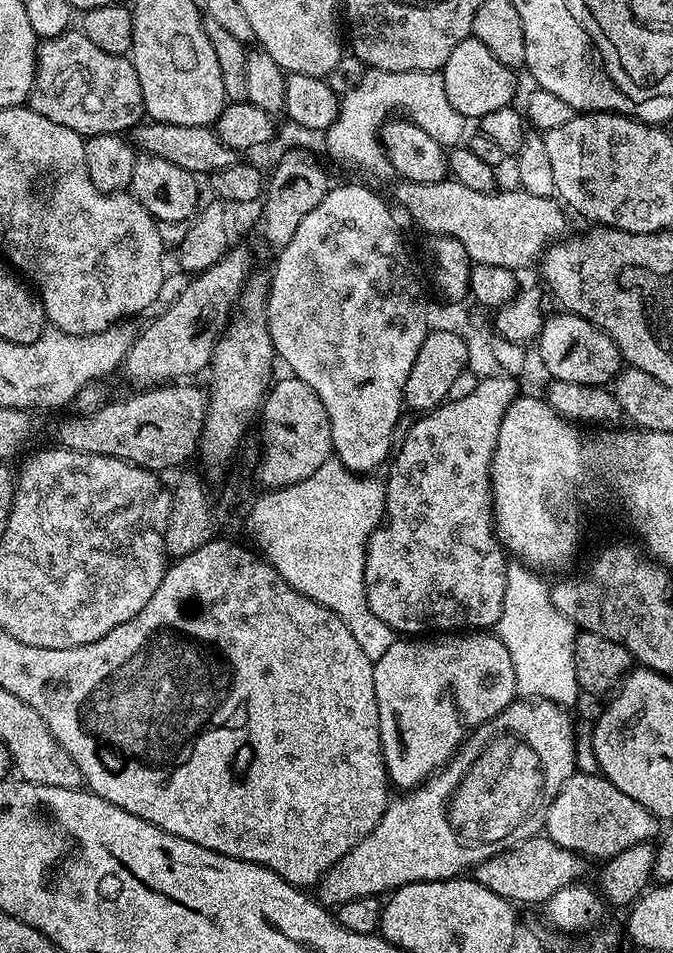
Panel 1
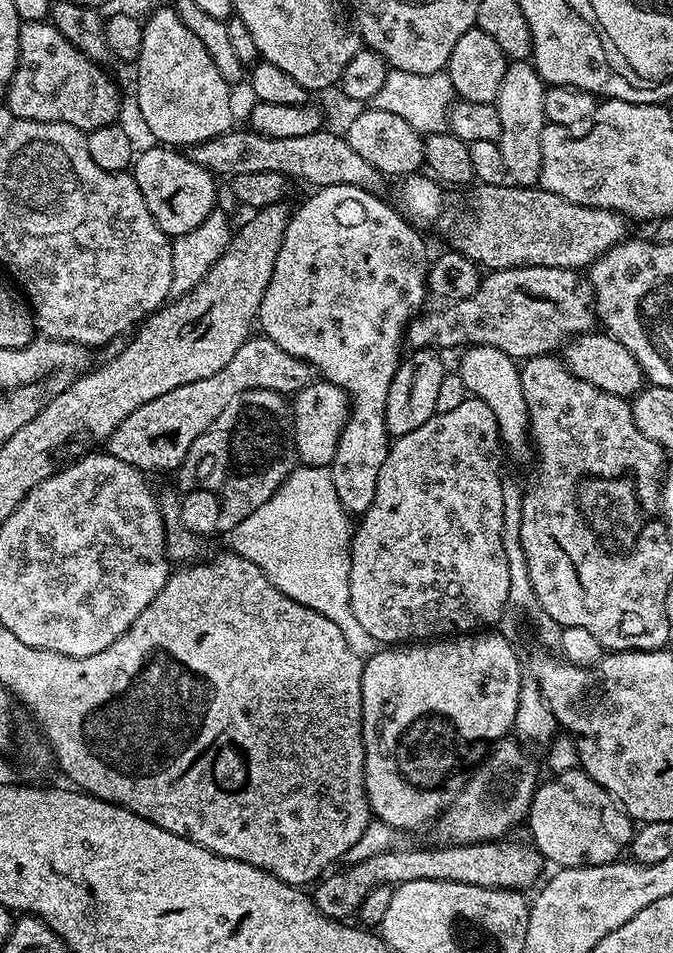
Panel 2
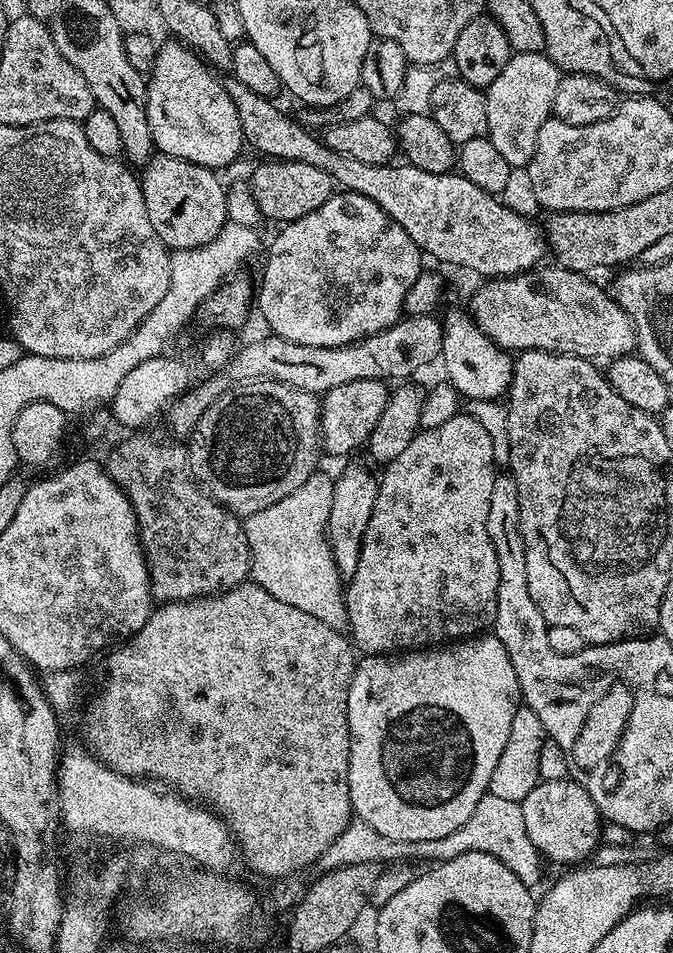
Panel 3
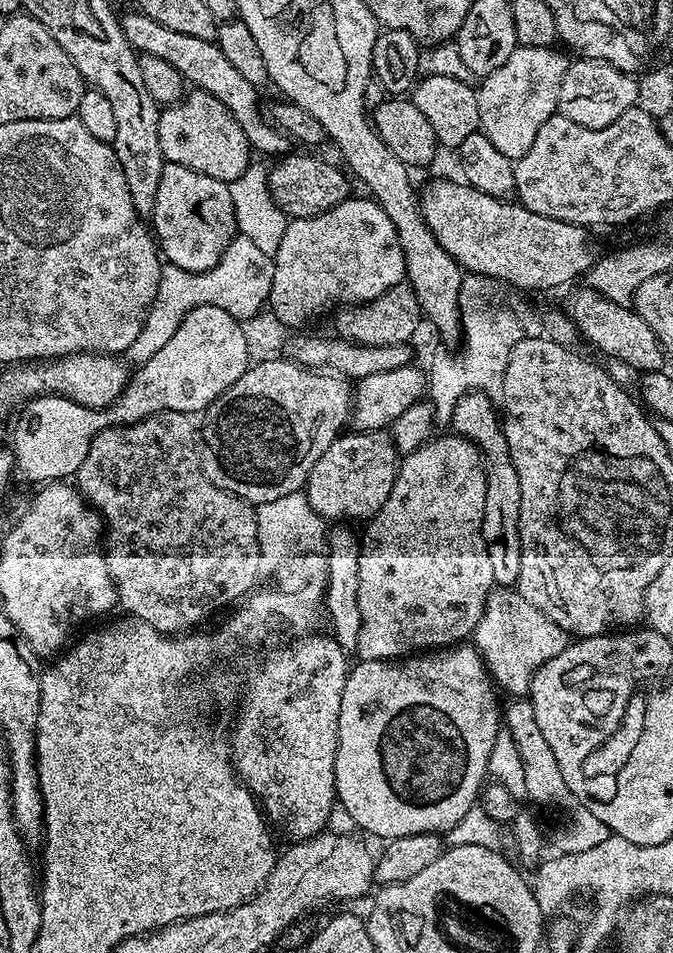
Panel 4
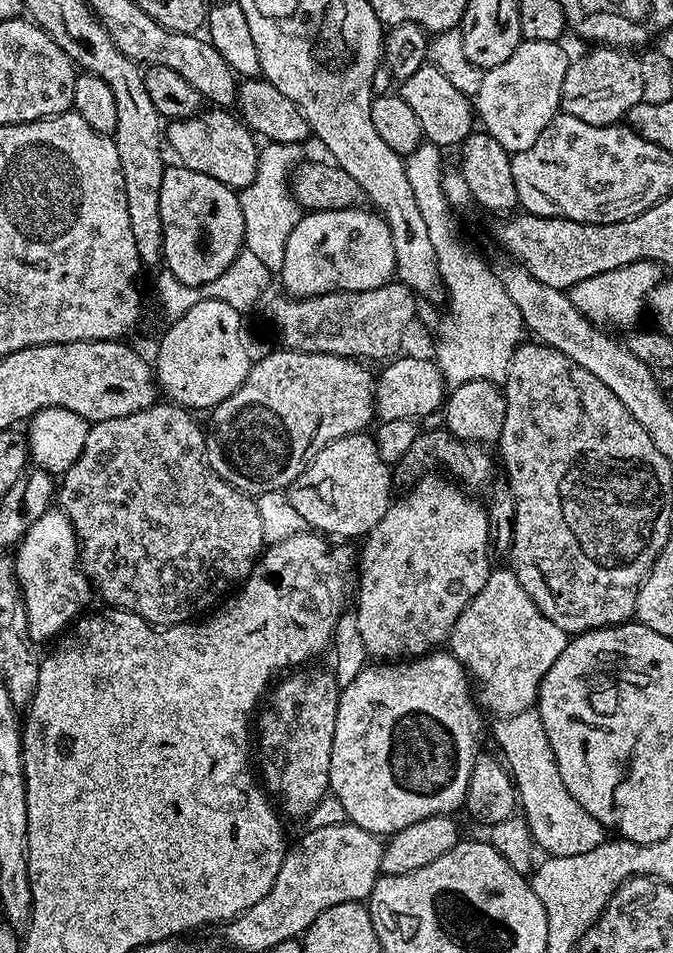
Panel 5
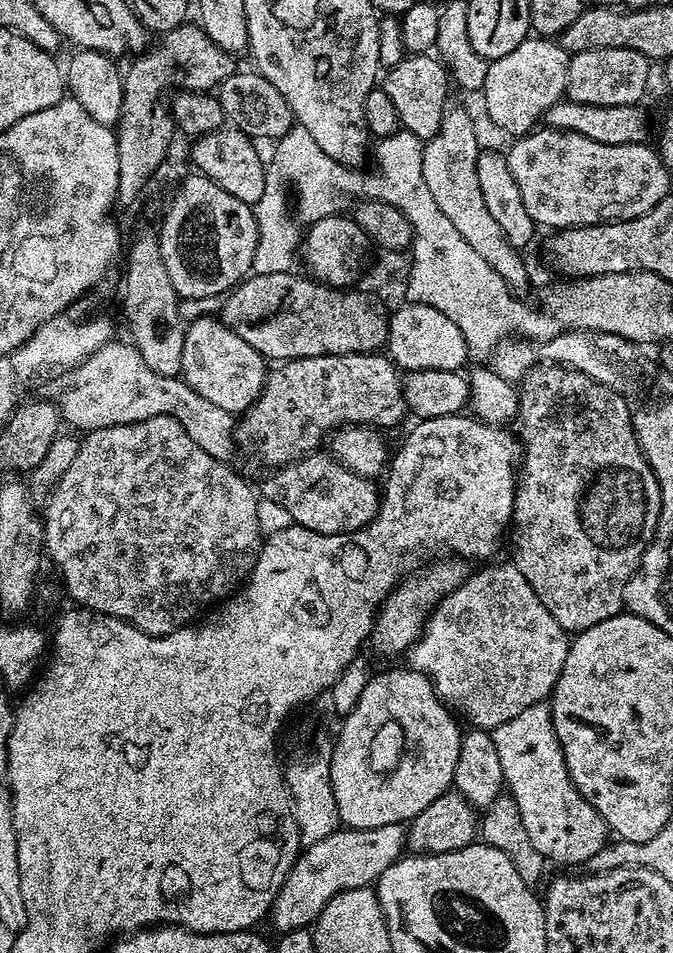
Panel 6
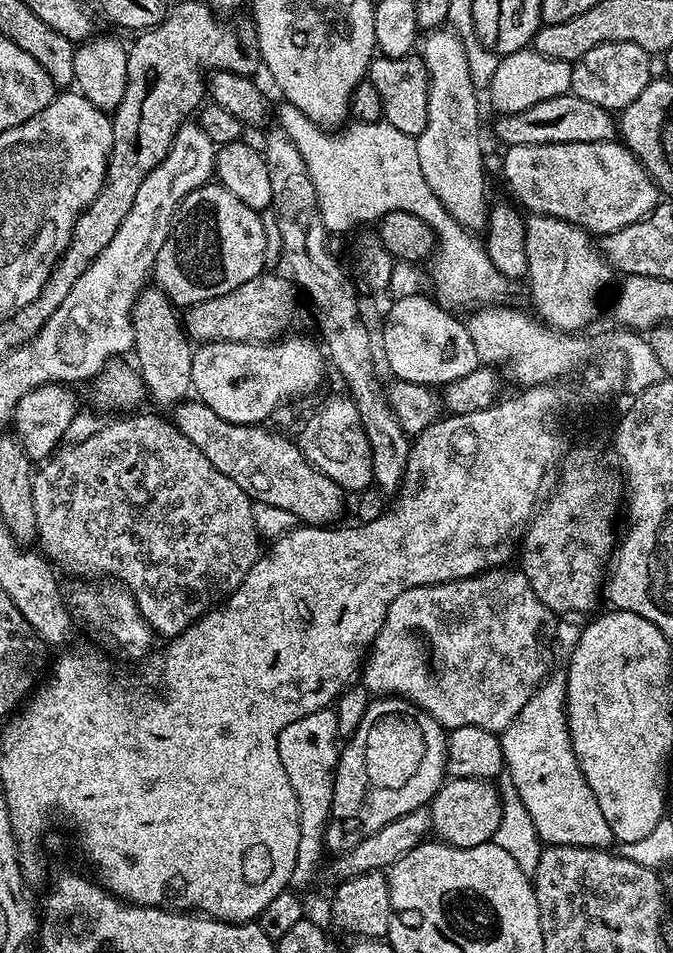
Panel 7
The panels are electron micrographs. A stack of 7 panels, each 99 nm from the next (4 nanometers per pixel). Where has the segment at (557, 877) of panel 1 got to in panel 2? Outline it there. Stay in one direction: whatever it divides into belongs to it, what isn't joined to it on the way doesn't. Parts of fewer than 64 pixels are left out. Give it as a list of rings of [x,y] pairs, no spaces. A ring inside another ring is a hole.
[[[512,839],[440,846],[444,848],[397,846],[388,852],[374,854],[374,858],[366,858],[366,862],[349,864],[341,867],[341,872],[333,871],[325,875],[315,885],[314,899],[322,914],[332,920],[347,921],[359,913],[366,894],[370,894],[370,890],[378,890],[378,886],[395,886],[406,882],[462,882],[466,886],[505,888],[511,892],[528,890],[532,883],[535,885],[545,875],[546,861],[531,843],[518,844]]]

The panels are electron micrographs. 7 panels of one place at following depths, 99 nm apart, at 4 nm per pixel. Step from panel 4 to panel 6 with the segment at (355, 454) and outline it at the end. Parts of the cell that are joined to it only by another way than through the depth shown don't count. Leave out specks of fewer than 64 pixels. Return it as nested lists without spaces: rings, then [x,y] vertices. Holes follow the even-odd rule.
[[[309,454],[268,474],[264,480],[263,499],[278,502],[290,514],[293,525],[322,534],[353,532],[367,528],[379,510],[381,493],[371,479],[351,472],[331,455]]]

